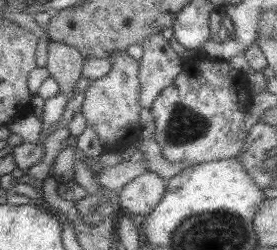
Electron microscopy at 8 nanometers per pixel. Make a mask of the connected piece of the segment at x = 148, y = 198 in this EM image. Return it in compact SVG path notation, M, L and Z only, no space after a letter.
M152 172L137 175L132 181L125 183L119 192L117 204L120 211L129 212L131 216L137 215L139 219L145 217L162 199L165 182Z

